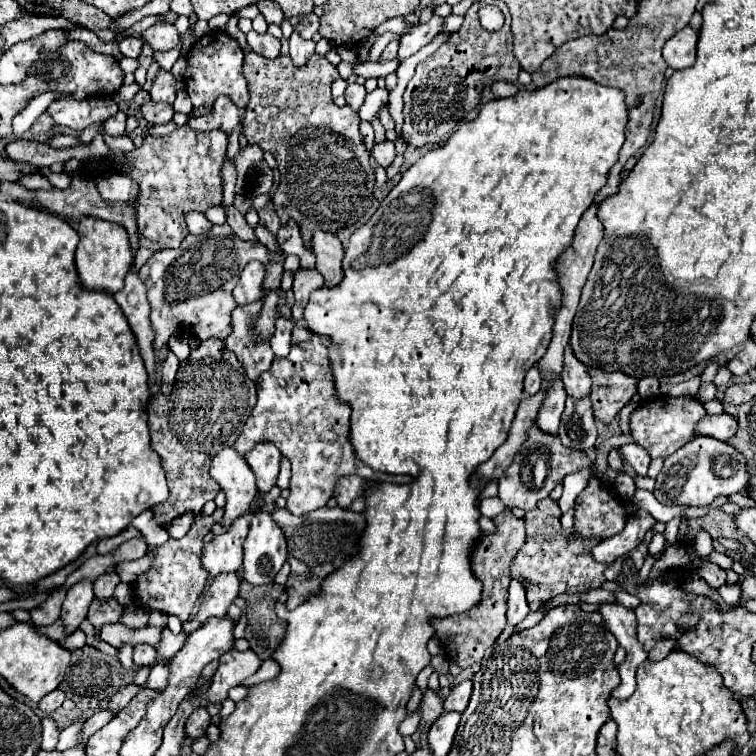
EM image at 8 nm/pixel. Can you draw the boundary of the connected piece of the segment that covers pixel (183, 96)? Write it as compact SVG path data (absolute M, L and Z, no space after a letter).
M187 91L185 93L176 93L176 100L173 104L175 112L190 115L192 113L192 103L189 99Z

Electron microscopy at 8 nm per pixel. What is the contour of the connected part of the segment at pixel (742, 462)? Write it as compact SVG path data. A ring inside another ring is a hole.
M699 435L685 447L665 459L661 473L657 475L655 497L661 503L685 503L691 507L705 507L723 493L739 493L749 485L751 473L747 471L747 459L735 447L725 441Z

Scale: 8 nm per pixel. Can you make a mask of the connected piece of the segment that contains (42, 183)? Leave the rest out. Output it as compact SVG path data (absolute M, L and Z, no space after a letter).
M37 173L37 175L21 175L21 179L17 183L21 183L23 187L27 187L31 191L35 191L35 189L51 191L53 189L53 185L49 183L49 179L45 175L41 175L41 173Z

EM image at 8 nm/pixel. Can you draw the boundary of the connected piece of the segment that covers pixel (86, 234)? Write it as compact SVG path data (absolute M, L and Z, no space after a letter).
M83 217L77 233L81 241L77 245L75 265L79 271L81 283L93 291L105 291L111 295L117 293L125 285L125 275L129 273L131 259L133 259L133 251L131 251L131 243L125 227L97 217Z

